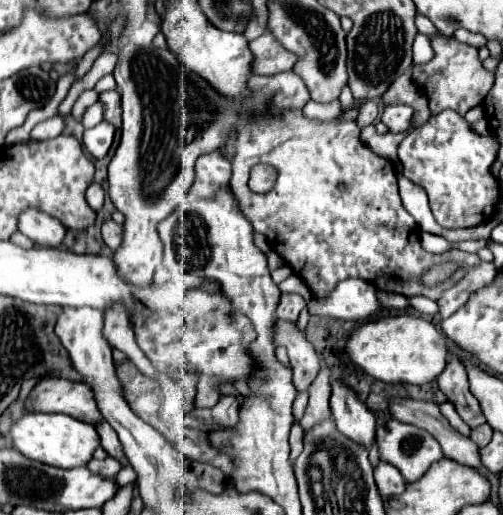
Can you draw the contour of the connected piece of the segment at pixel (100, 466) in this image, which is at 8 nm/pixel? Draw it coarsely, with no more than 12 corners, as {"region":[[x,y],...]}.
{"region":[[115,458],[91,460],[87,468],[115,480],[121,464]]}

